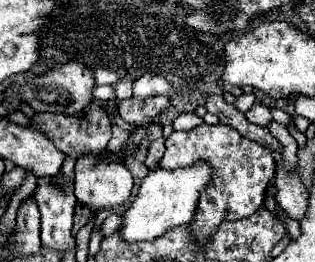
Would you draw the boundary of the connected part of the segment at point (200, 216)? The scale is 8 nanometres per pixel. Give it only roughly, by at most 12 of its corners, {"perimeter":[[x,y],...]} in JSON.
{"perimeter":[[224,123],[166,139],[160,167],[210,161],[216,179],[190,223],[206,241],[264,205],[266,147]]}

